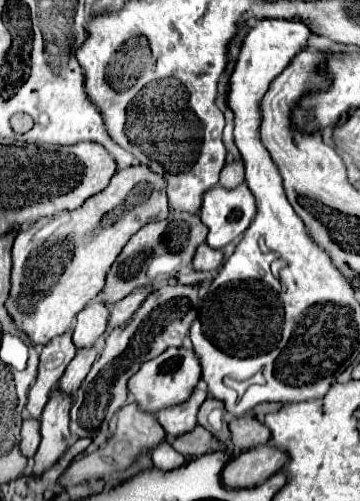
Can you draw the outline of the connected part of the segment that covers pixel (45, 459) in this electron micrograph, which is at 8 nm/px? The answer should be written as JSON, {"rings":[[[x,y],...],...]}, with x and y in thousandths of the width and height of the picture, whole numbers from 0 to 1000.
{"rings":[[[153,776],[114,824],[114,884],[97,904],[92,944],[108,948],[114,940],[136,936],[197,888],[192,868],[192,816],[203,796],[175,780]]]}

